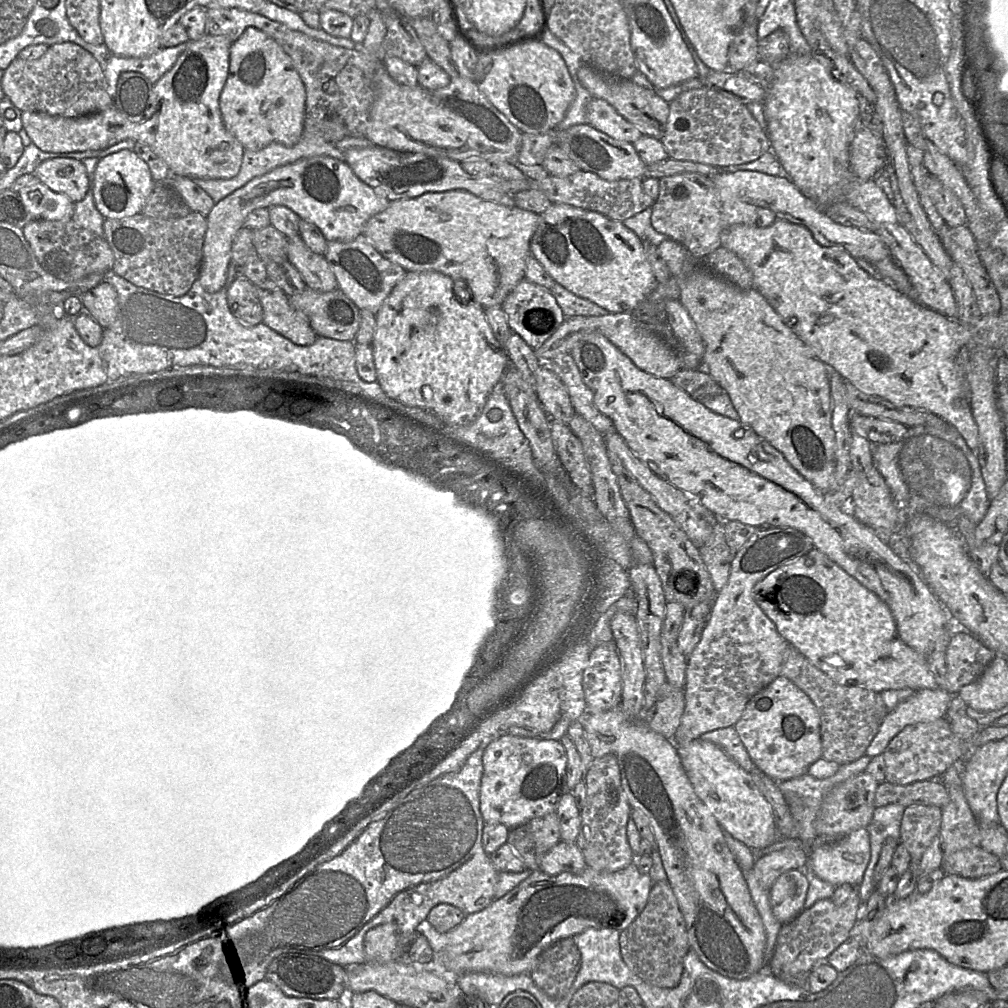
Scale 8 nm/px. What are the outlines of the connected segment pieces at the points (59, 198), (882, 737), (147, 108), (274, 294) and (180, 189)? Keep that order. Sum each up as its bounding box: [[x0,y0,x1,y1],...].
[[19,182,75,219],[865,688,955,758],[113,72,157,123],[255,278,318,346],[170,174,215,216]]

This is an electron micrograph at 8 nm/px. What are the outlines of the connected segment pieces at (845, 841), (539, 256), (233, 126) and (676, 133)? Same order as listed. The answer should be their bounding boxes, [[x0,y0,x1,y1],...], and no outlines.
[[808,828,870,887],[530,203,657,314],[219,27,306,150],[663,87,770,167]]

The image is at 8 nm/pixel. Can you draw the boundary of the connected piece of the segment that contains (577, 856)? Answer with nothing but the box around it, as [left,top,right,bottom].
[538,841,587,876]

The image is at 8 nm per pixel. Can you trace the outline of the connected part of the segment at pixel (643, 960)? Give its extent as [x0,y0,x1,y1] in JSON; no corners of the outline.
[619,880,690,988]

